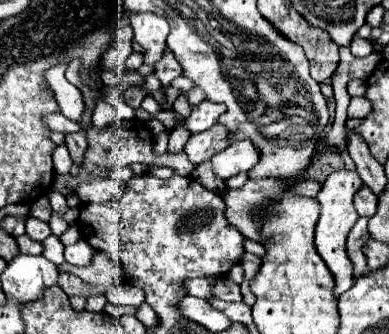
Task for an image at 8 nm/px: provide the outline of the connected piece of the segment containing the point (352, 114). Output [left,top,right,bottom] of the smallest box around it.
[347,96,373,118]

